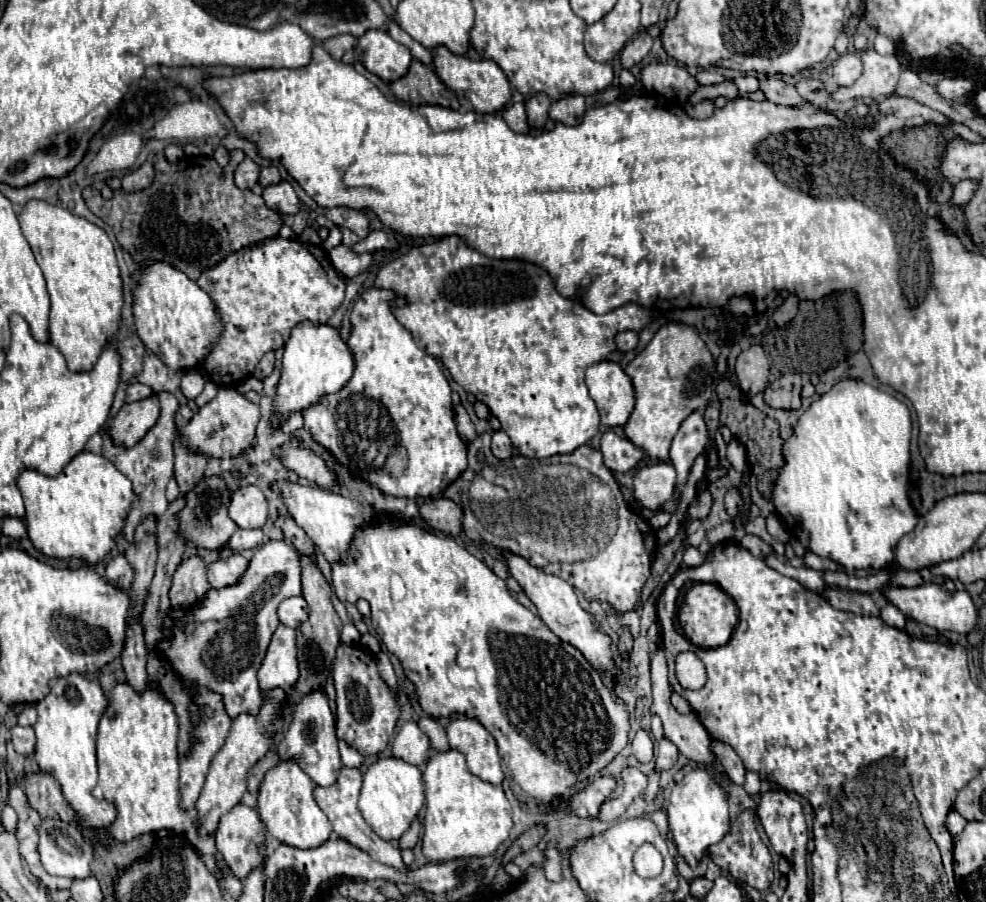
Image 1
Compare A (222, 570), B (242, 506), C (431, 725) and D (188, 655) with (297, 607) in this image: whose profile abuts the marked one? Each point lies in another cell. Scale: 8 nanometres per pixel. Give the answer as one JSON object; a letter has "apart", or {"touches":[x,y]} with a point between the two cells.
{"A":"apart","B":"apart","C":"apart","D":{"touches":[280,602]}}

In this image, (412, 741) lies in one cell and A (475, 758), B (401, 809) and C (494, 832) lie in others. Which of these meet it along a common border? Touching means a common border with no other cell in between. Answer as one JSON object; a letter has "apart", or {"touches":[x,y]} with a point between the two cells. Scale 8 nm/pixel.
{"A":"apart","B":{"touches":[407,761]},"C":{"touches":[427,759]}}

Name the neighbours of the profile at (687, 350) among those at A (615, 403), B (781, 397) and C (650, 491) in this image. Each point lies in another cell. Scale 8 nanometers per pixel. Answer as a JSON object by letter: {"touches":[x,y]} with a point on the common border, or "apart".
{"A":{"touches":[634,395]},"B":"apart","C":{"touches":[660,461]}}

